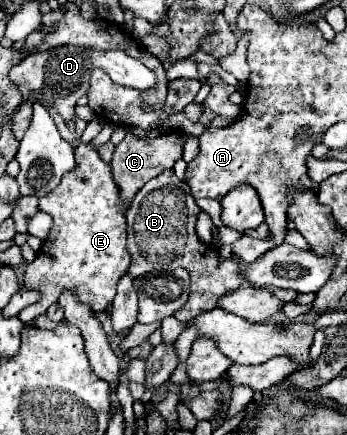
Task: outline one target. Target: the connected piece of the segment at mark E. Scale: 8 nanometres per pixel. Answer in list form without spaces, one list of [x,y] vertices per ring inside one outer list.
[[[90,142],[75,148],[74,156],[74,170],[66,172],[62,182],[50,194],[40,198],[40,210],[52,214],[54,226],[24,274],[24,286],[42,292],[40,302],[18,314],[24,324],[30,324],[36,316],[44,314],[66,290],[72,290],[78,302],[88,304],[94,312],[106,310],[116,296],[116,280],[126,274],[130,264],[124,218],[128,204],[118,204],[118,186],[112,180],[110,166],[102,162],[98,150]]]

